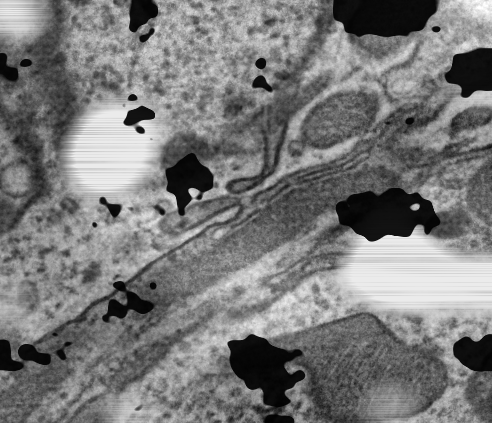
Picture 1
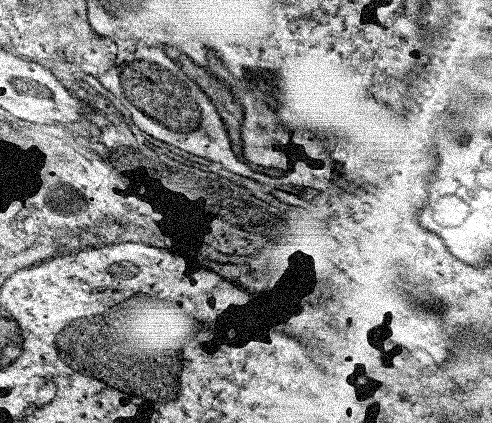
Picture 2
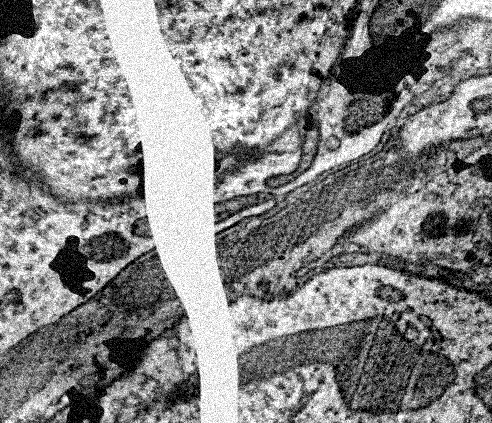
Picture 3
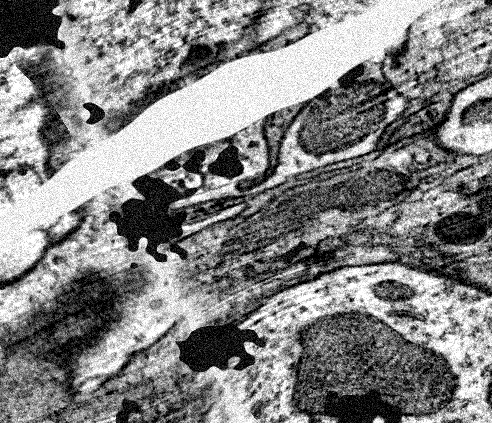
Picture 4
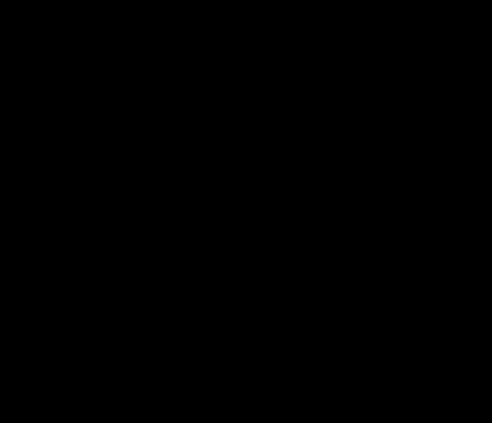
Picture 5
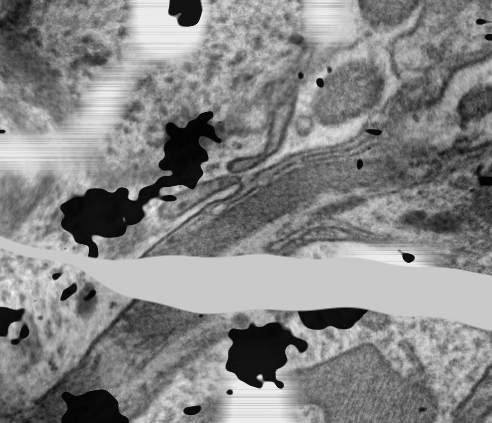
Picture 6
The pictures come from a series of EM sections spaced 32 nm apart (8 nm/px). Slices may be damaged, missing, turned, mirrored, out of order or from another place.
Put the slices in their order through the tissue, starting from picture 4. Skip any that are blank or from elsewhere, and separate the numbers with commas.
4, 2, 1, 6, 3

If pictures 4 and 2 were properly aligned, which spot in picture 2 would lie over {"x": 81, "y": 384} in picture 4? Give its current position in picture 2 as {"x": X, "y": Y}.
{"x": 429, "y": 352}

